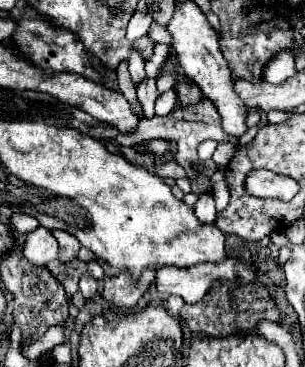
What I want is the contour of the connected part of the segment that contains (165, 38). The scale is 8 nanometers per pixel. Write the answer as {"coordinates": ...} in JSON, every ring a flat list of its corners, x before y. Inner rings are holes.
{"coordinates":[[151,23,147,35,149,35,153,41,157,41,157,43,167,43,167,45,171,45,171,43,169,43,169,41,171,41,169,31,167,31,163,25,159,25,159,23]]}

